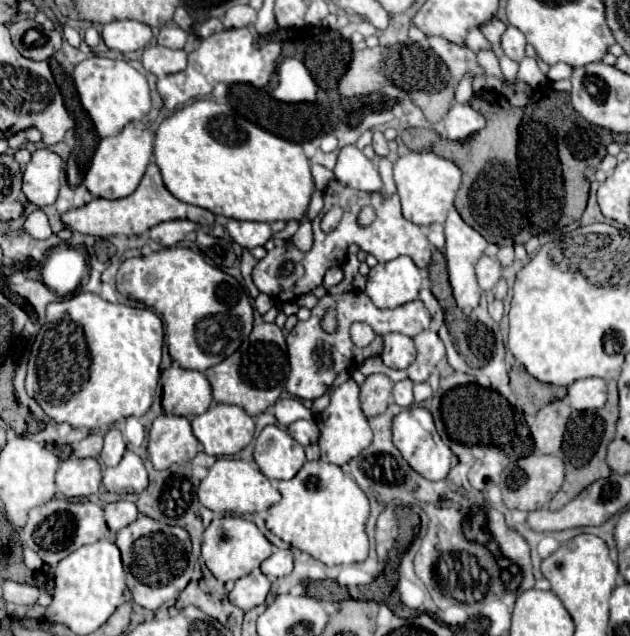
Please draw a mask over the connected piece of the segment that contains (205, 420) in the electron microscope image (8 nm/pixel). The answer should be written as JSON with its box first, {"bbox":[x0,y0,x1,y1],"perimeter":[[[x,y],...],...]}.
{"bbox":[192,404,254,456],"perimeter":[[[212,404],[208,412],[192,418],[194,436],[210,456],[232,456],[254,438],[254,418],[232,404]]]}

